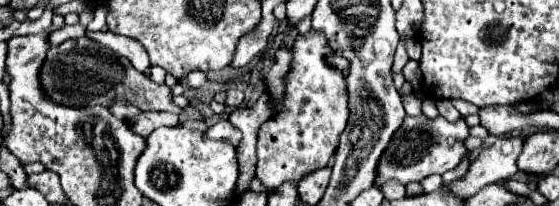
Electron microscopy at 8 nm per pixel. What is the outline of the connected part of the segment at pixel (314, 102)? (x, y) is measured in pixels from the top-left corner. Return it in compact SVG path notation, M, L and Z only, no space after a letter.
M310 30L306 36L298 36L294 40L294 62L292 62L292 72L288 76L288 98L284 102L284 110L272 116L268 122L264 122L258 134L256 178L268 188L276 188L286 180L298 182L304 174L326 166L338 146L338 136L342 134L348 120L348 94L346 94L346 80L342 72L332 70L324 60L328 54L332 54L332 50L324 34L320 32Z

